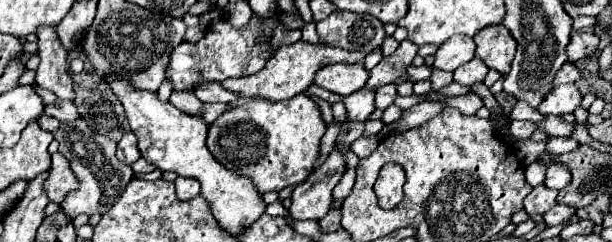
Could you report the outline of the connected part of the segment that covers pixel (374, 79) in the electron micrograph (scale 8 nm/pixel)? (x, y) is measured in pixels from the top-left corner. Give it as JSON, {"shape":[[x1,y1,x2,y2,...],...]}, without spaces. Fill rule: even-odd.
{"shape":[[407,39,401,41,399,47,389,57,383,57,375,65,375,69,371,71,371,77,369,77,365,87,369,87,369,91,377,91,377,87,401,79,405,75,407,67,413,63,415,55,417,55,417,45,407,41]]}

